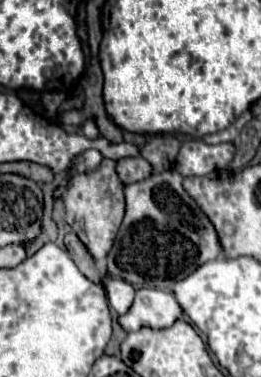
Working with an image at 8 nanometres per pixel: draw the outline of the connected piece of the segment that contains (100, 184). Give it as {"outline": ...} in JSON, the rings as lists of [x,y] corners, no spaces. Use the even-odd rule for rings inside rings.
{"outline":[[[104,158],[98,170],[94,170],[92,174],[76,172],[62,198],[66,204],[66,222],[78,234],[78,238],[88,248],[92,258],[106,258],[124,218],[124,184],[116,174],[116,162]]]}

